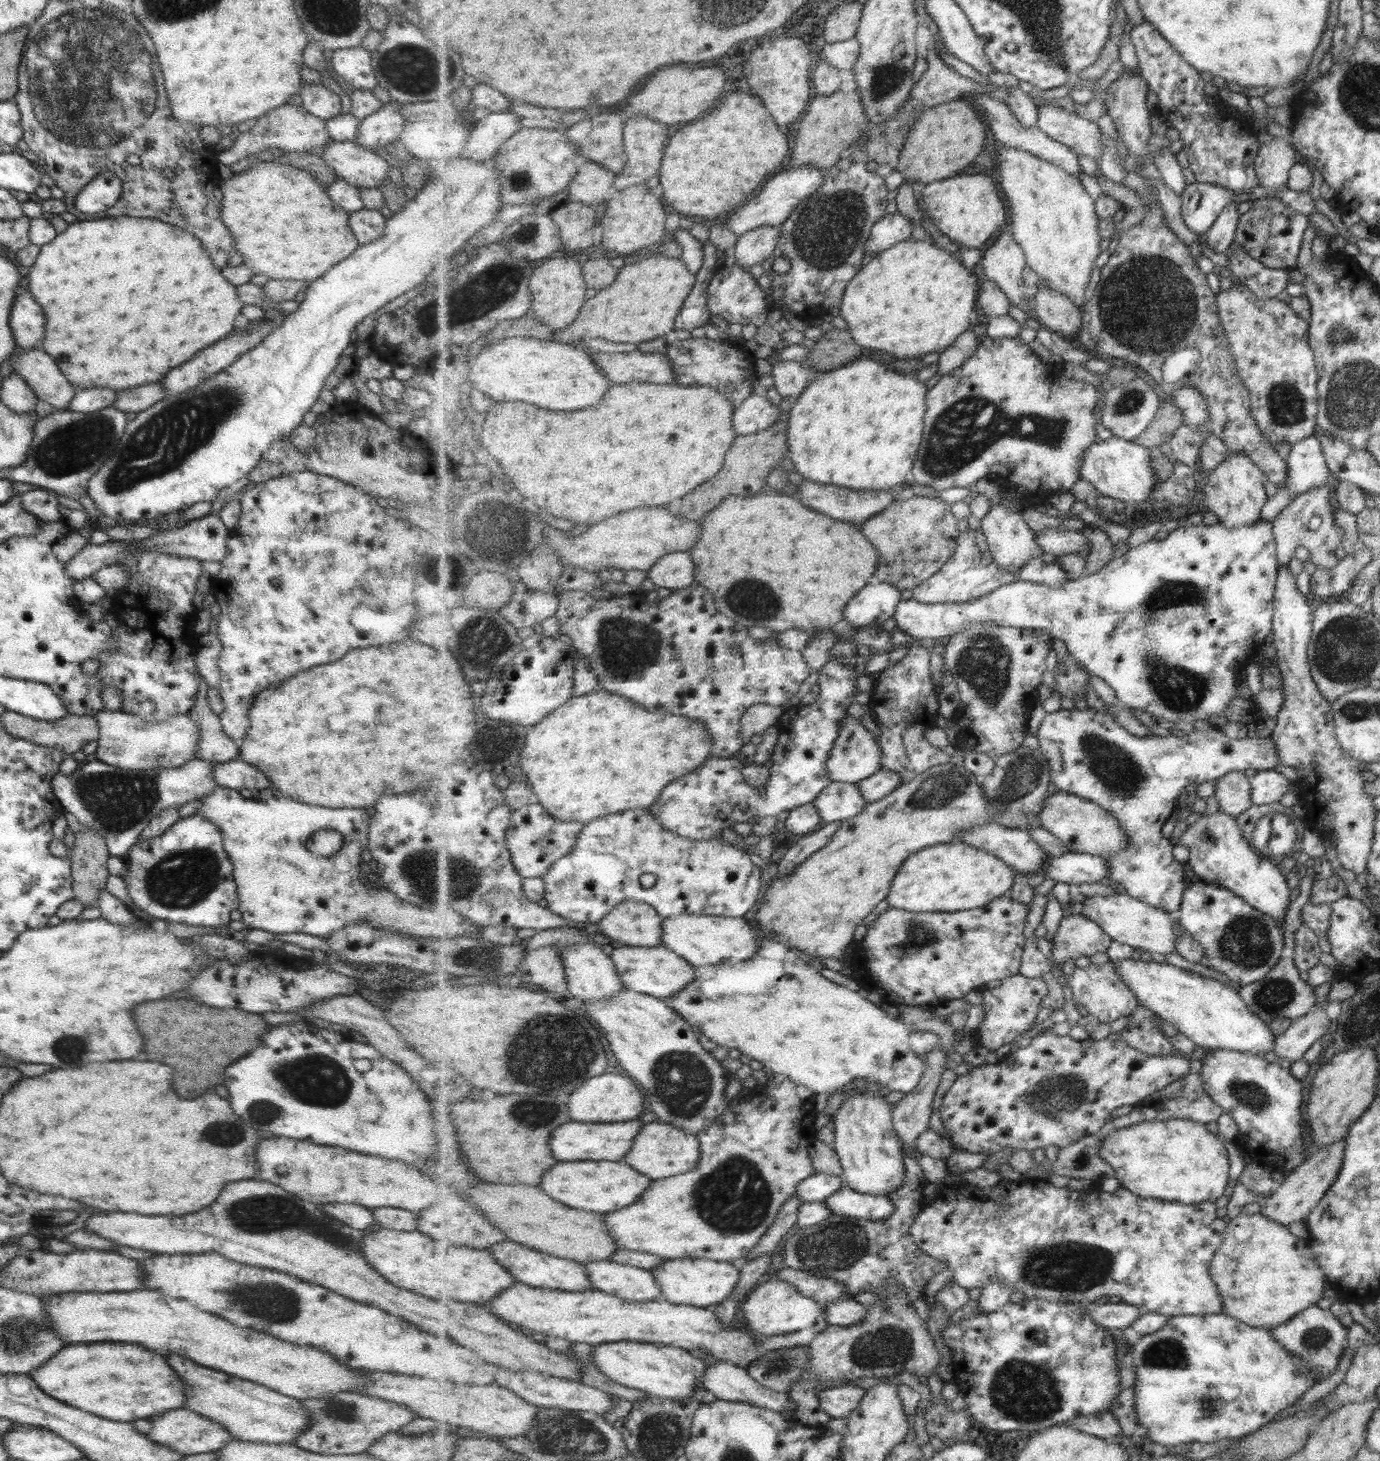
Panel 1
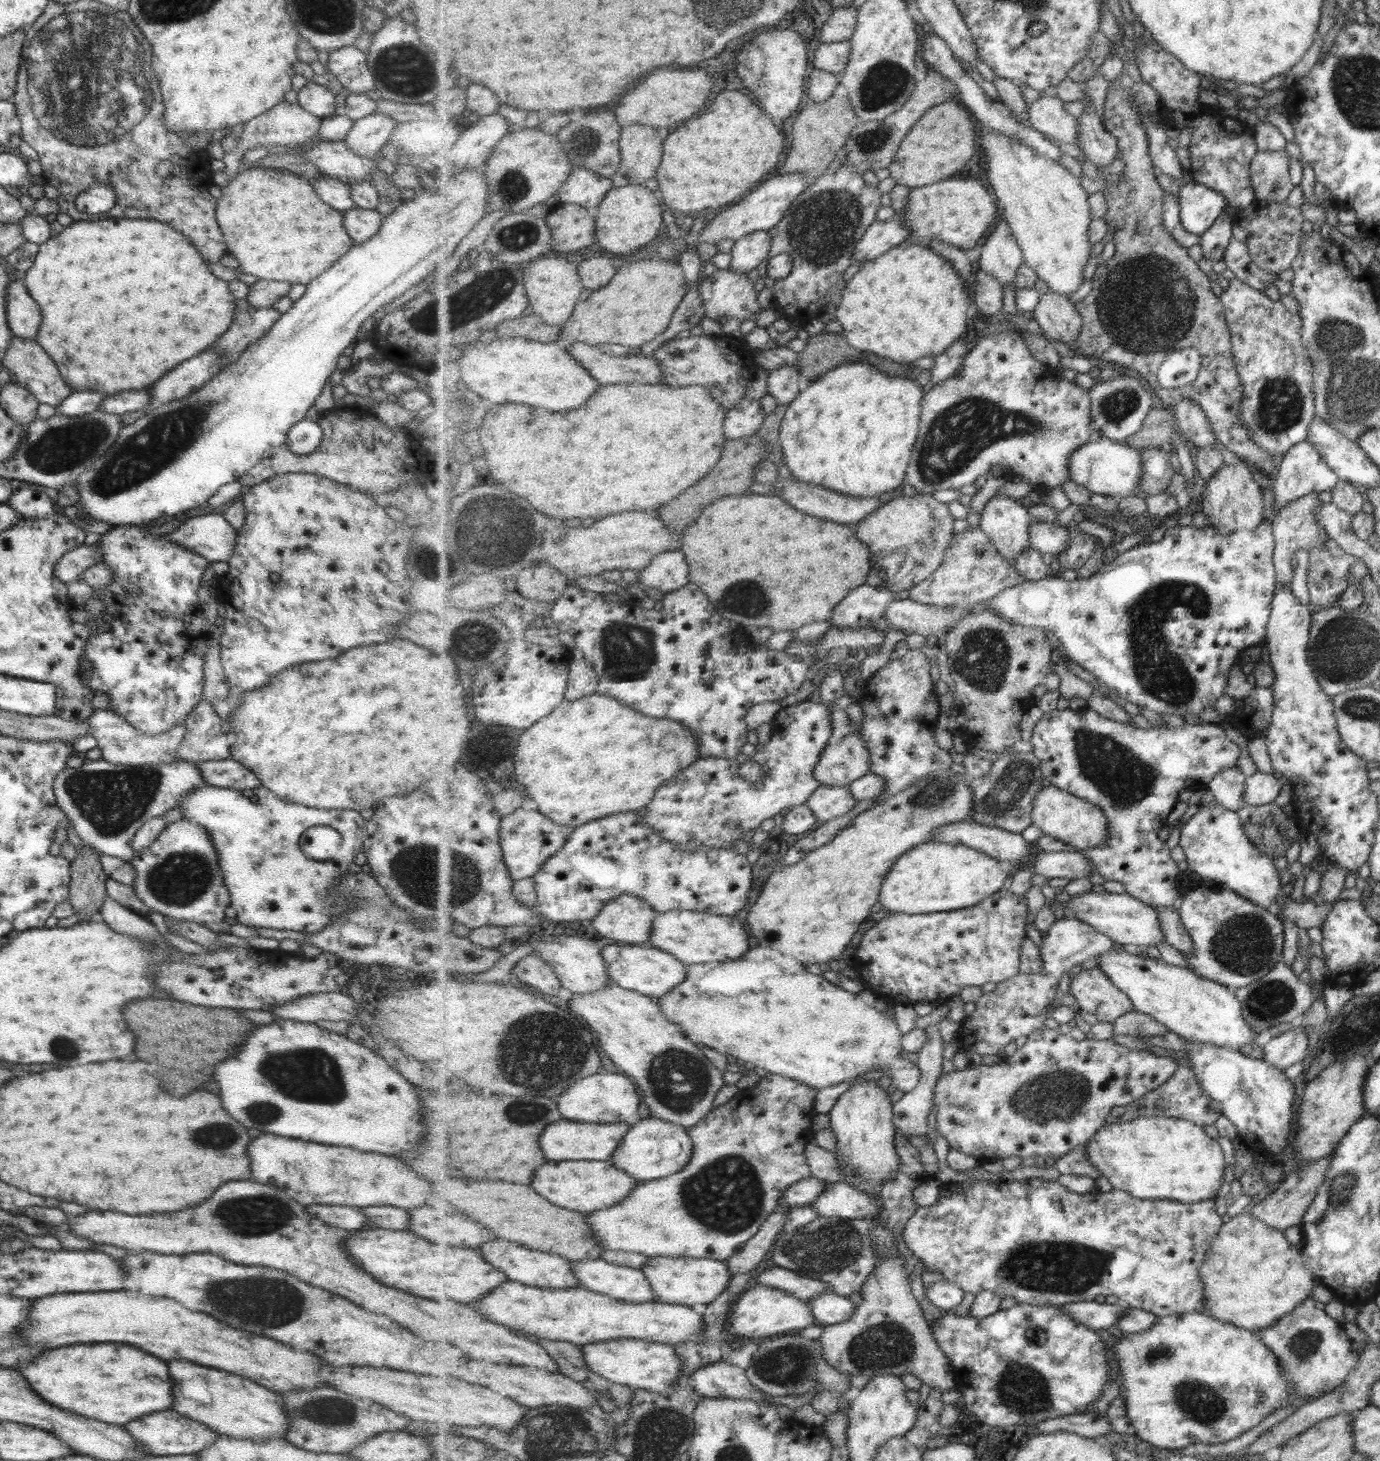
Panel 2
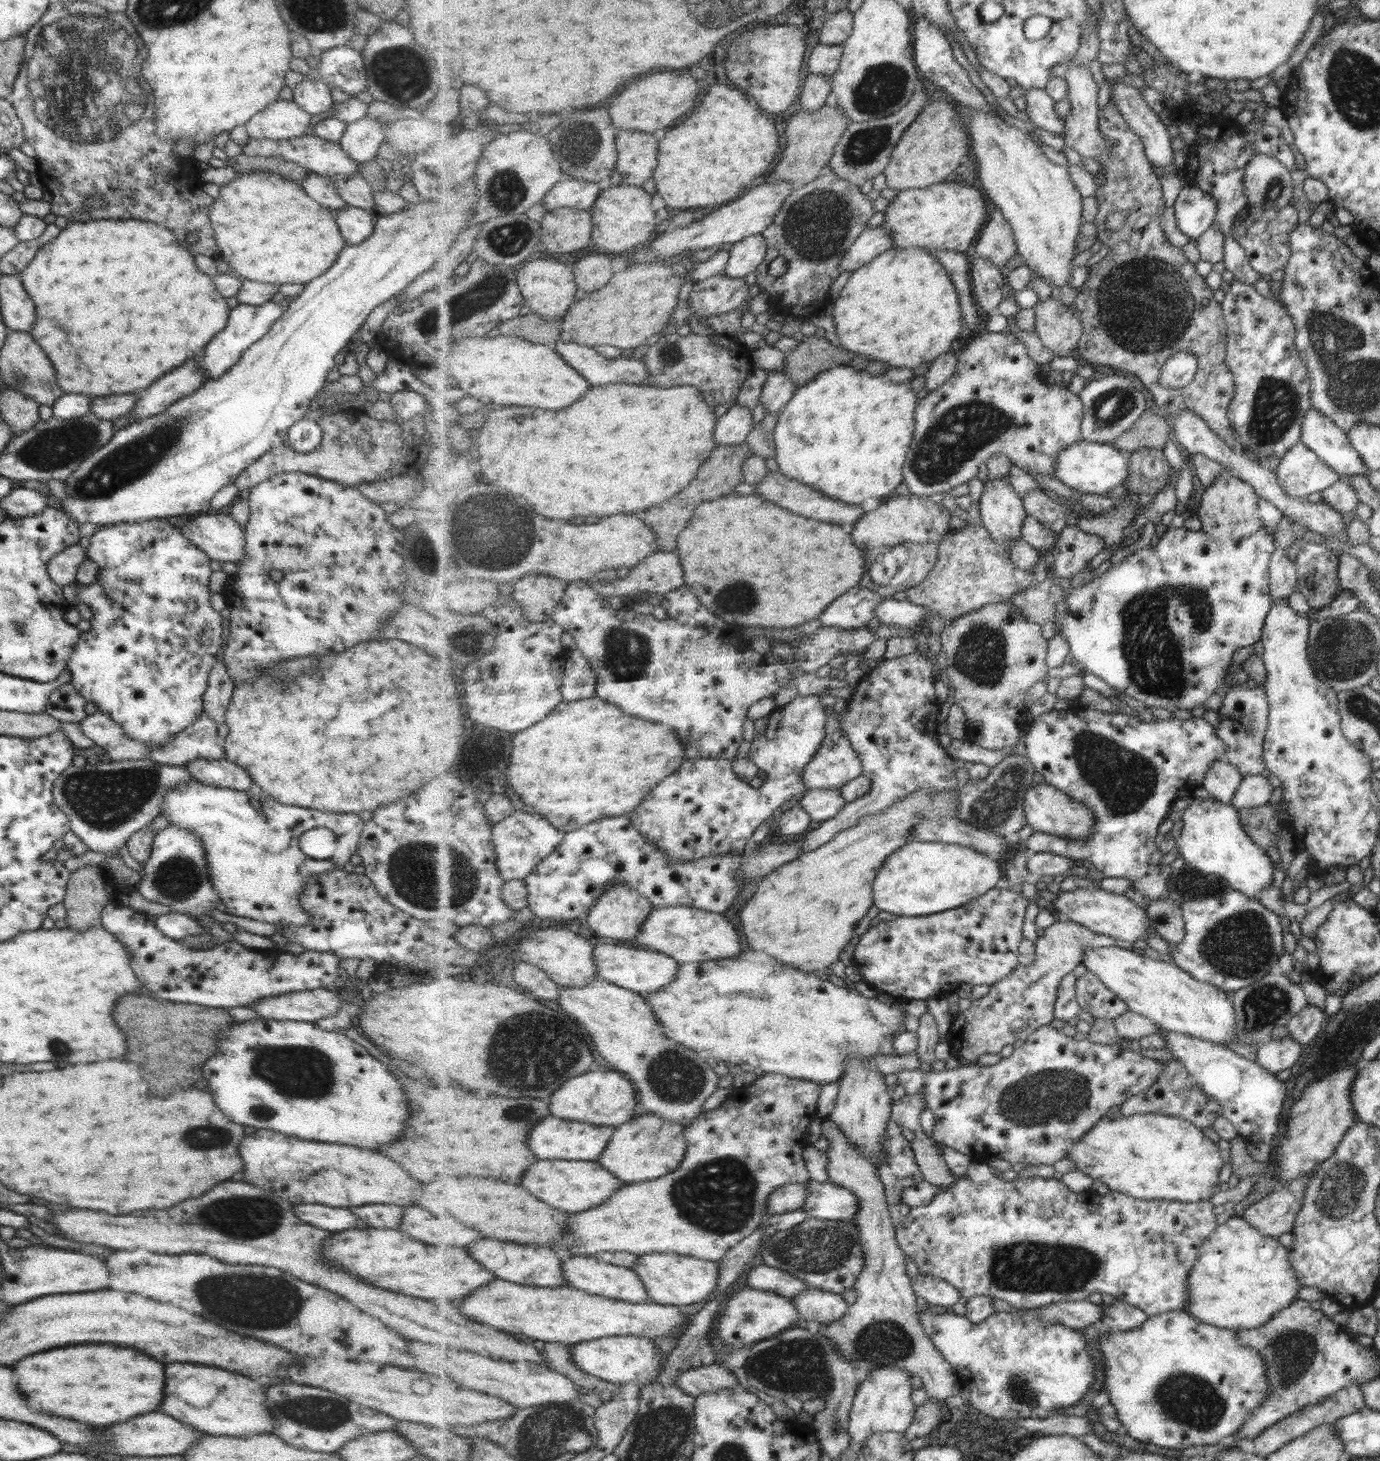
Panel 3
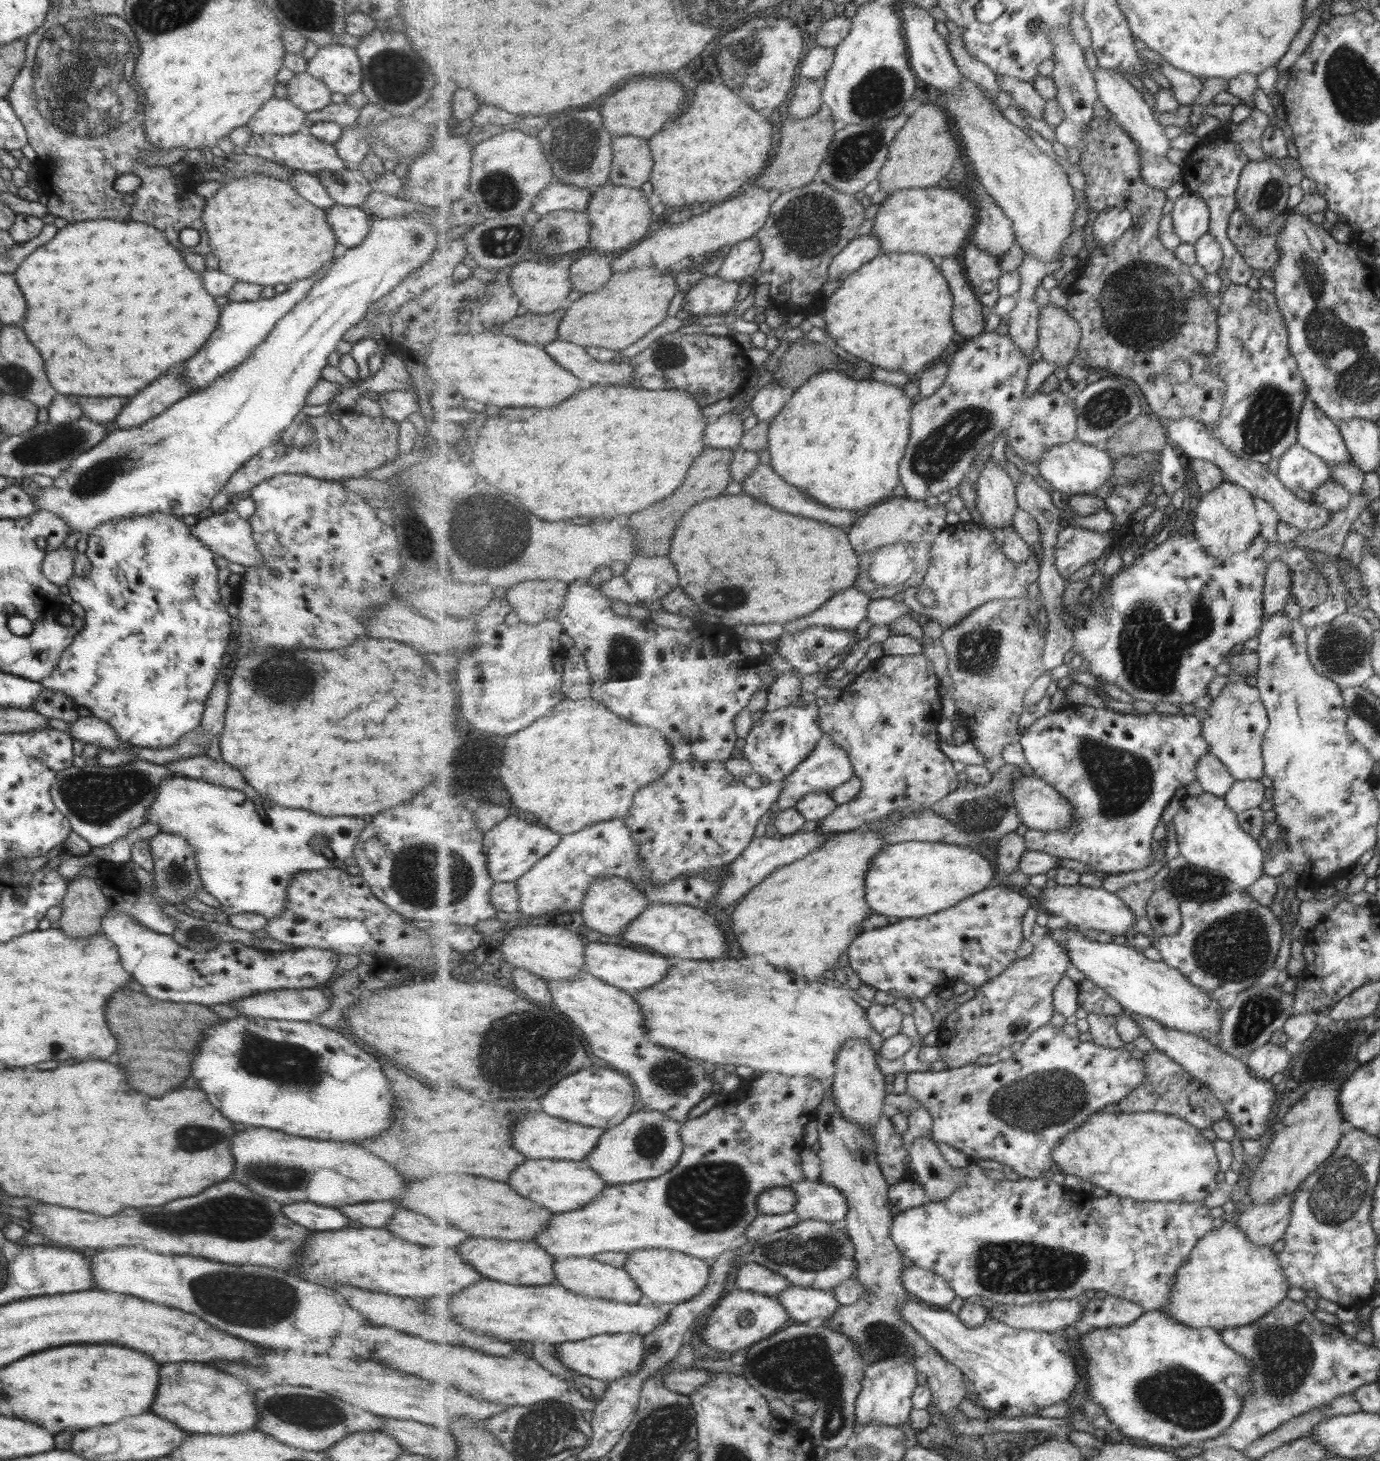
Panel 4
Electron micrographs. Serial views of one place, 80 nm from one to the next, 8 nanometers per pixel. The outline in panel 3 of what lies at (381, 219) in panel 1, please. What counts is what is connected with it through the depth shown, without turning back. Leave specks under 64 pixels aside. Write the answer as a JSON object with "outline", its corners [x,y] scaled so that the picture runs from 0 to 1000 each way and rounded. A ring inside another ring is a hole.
{"outline":[[[253,140],[243,144],[242,149],[249,166],[253,168],[263,166],[269,160],[272,149],[268,144]]]}

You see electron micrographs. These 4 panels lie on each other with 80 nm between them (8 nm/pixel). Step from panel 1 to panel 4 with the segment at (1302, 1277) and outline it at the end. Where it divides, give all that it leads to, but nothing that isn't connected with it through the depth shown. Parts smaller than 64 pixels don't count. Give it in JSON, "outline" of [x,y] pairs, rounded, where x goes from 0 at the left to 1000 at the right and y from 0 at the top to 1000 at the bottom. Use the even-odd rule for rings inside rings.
{"outline":[[[886,836],[883,841],[875,844],[867,851],[863,860],[853,870],[852,880],[849,882],[849,890],[844,895],[844,898],[854,906],[867,909],[877,908],[886,910],[912,904],[930,890],[931,884],[934,882],[933,874],[928,869],[926,857],[922,858],[920,854],[921,852],[908,851],[896,837]]]}

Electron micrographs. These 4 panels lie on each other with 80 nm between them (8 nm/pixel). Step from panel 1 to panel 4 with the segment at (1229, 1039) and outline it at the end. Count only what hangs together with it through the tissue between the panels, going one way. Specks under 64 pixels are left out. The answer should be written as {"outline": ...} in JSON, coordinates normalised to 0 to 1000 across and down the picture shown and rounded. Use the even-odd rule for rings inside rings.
{"outline":[[[775,633],[762,637],[759,635],[760,639],[774,649],[779,663],[784,665],[787,670],[807,681],[815,692],[835,697],[848,704],[866,708],[881,706],[883,708],[888,694],[885,691],[889,689],[888,686],[883,686],[870,675],[864,674],[852,662],[847,661],[843,657],[833,657],[831,654],[823,652],[819,645],[812,647],[789,643],[785,637],[779,637]]]}

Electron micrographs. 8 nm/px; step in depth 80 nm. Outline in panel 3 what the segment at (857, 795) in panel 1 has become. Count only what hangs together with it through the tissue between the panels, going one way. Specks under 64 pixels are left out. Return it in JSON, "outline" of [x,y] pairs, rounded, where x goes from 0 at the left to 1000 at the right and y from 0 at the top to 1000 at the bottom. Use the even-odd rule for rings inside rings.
{"outline":[[[609,539],[585,541],[579,549],[589,561],[599,562],[606,559],[614,548],[611,546]]]}

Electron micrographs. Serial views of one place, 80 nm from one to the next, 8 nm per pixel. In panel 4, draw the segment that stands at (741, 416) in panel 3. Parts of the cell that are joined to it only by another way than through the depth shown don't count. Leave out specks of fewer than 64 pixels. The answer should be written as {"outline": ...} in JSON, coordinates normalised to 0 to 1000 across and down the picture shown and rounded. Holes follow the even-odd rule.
{"outline":[[[527,283],[514,290],[511,294],[510,302],[517,307],[534,307],[537,300],[541,295],[538,295],[538,287],[536,283]]]}

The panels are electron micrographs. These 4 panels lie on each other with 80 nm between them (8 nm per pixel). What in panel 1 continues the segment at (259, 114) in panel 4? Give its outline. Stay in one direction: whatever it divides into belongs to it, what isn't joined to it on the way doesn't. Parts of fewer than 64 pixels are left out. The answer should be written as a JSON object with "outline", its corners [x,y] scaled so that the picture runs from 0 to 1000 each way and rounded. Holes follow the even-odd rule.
{"outline":[[[207,70],[187,79],[183,88],[177,91],[173,91],[166,101],[160,103],[159,105],[157,106],[157,110],[160,112],[167,114],[182,106],[192,106],[196,101],[204,102],[207,105],[219,105],[220,107],[220,105],[223,103],[228,103],[229,106],[232,106],[234,104],[235,99],[238,97],[240,96],[236,91],[234,82],[224,78],[219,72]]]}

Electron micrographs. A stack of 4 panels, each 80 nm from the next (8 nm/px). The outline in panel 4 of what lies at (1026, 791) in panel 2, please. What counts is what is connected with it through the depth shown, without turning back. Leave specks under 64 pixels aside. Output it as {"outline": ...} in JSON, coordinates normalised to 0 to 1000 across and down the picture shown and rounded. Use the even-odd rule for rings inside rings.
{"outline":[[[729,523],[722,528],[717,537],[709,538],[704,534],[696,536],[693,541],[678,549],[675,554],[683,560],[687,560],[692,565],[696,565],[698,569],[702,569],[702,572],[707,572],[707,574],[722,577],[728,572],[736,570],[741,564],[734,545],[734,536],[741,531],[739,524]]]}

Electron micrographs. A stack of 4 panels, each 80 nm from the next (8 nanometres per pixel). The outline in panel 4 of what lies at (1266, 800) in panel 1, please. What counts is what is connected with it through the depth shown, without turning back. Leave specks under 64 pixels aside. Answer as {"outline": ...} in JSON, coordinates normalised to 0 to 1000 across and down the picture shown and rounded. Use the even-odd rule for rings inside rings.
{"outline":[[[913,533],[893,535],[887,547],[895,556],[917,552],[917,548],[915,547],[917,537],[917,535]]]}

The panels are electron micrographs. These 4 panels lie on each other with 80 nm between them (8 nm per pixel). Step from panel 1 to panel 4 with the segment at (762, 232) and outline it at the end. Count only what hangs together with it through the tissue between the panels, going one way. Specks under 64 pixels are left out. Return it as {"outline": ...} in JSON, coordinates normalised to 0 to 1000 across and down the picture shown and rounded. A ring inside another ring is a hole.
{"outline":[[[548,162],[530,168],[520,189],[530,193],[538,192],[551,184],[554,172]]]}

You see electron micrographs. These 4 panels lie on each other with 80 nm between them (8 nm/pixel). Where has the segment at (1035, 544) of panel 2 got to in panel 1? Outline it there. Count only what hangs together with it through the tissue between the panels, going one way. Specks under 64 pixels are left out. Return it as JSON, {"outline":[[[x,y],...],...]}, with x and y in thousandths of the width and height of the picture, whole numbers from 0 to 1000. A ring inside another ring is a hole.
{"outline":[[[757,361],[751,365],[751,370],[757,378],[764,381],[777,378],[786,380],[791,374],[790,370],[783,363],[775,363],[773,361]]]}

